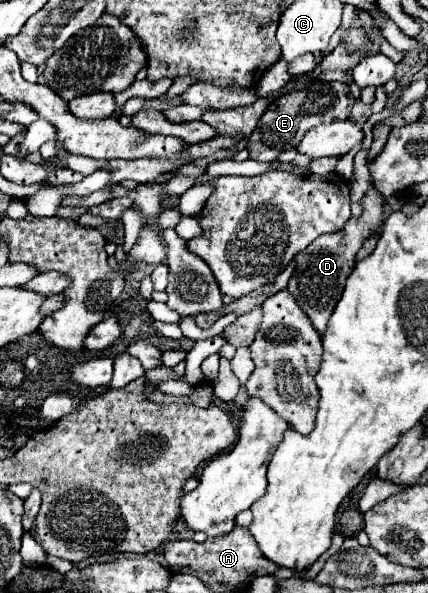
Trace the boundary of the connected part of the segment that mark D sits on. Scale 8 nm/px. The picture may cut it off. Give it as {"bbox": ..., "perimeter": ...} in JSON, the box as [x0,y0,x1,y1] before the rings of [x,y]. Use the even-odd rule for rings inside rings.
{"bbox":[287,187,385,337],"perimeter":[[[371,187],[361,201],[363,211],[365,211],[365,215],[361,219],[349,219],[345,229],[339,233],[317,237],[303,253],[299,253],[295,257],[297,271],[293,271],[293,277],[289,279],[287,289],[295,297],[297,305],[309,315],[315,331],[321,337],[325,335],[327,321],[329,321],[337,301],[341,299],[345,281],[355,267],[355,253],[361,249],[363,241],[369,237],[369,231],[373,231],[373,227],[379,227],[379,223],[383,221],[383,201],[385,199],[377,191],[373,191],[373,187]]]}

